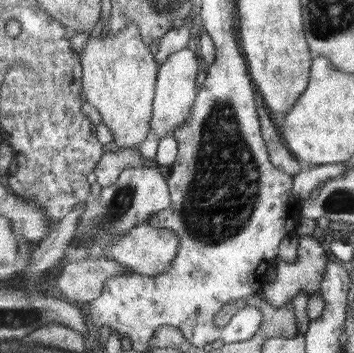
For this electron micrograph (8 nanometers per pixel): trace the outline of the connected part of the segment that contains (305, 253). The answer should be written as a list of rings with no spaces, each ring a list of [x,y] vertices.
[[[298,237],[296,254],[297,259],[293,263],[287,263],[283,260],[276,260],[275,281],[268,283],[263,287],[263,297],[271,306],[281,307],[290,301],[299,293],[304,291],[309,298],[312,293],[318,292],[318,287],[324,272],[325,264],[328,262],[326,256],[328,253],[324,251],[319,243],[319,240],[310,237]]]

